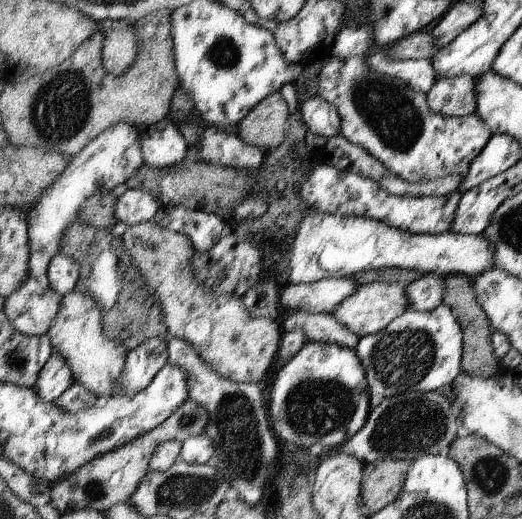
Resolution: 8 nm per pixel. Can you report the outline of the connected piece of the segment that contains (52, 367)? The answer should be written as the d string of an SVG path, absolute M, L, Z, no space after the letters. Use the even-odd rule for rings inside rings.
M53 352L47 365L41 370L40 377L33 384L33 390L44 402L55 402L65 390L74 384L69 364L61 358L59 352Z

